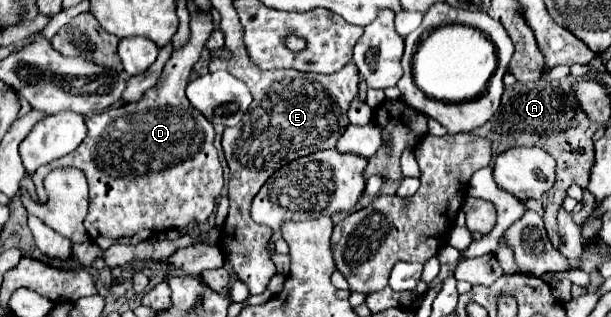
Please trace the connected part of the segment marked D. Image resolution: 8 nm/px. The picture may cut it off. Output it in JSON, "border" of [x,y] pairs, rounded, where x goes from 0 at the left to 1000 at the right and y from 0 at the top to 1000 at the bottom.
{"border":[[[313,50],[309,82],[309,132],[283,164],[260,265],[244,278],[234,315],[178,341],[142,372],[142,429],[133,461],[54,549],[64,637],[77,637],[70,568],[83,536],[123,524],[139,543],[146,574],[139,726],[169,789],[198,757],[208,770],[234,763],[260,732],[306,713],[316,688],[336,700],[352,662],[352,631],[365,599],[365,536],[349,461],[349,397],[329,353],[313,341],[303,303],[309,227],[336,151],[349,63],[342,50]]]}

